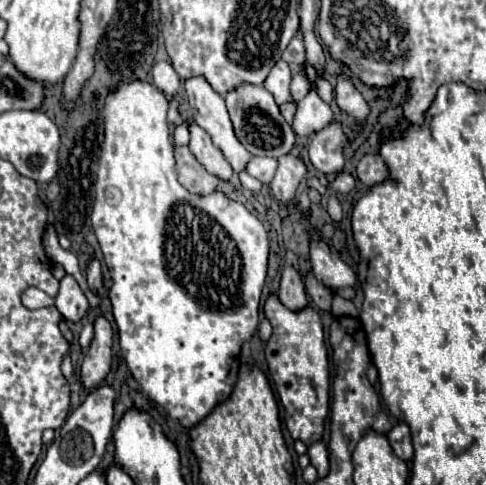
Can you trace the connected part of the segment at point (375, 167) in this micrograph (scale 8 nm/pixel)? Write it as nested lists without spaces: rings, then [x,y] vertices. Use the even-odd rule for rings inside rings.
[[[365,155],[359,165],[357,165],[357,177],[363,185],[367,187],[373,187],[373,185],[379,185],[383,181],[389,179],[389,169],[387,169],[387,163],[383,161],[381,155]]]

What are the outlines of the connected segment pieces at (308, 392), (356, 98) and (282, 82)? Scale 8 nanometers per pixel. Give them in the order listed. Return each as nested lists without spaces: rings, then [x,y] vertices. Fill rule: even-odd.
[[[275,295],[267,299],[265,315],[273,325],[273,335],[265,347],[265,359],[279,401],[285,407],[285,425],[295,441],[303,441],[309,447],[321,441],[329,413],[329,357],[323,327],[319,315],[311,307],[293,313],[285,309]]]
[[[339,75],[337,87],[335,87],[335,101],[337,101],[339,109],[345,111],[349,117],[355,117],[355,121],[359,121],[359,123],[367,121],[369,105],[345,75]]]
[[[277,61],[277,65],[271,69],[271,73],[265,79],[265,89],[275,97],[277,105],[293,103],[293,97],[291,97],[291,91],[289,91],[289,83],[291,83],[289,65],[285,61]]]

